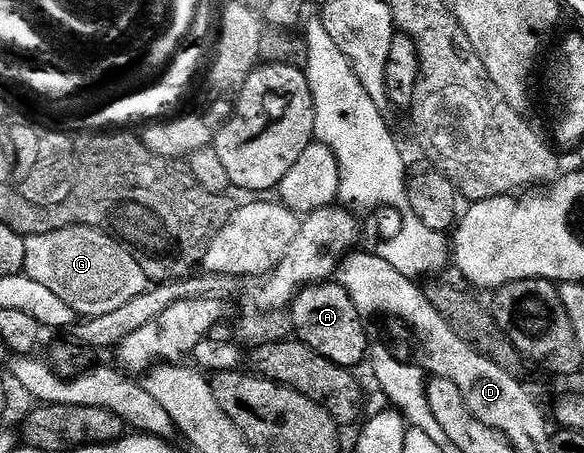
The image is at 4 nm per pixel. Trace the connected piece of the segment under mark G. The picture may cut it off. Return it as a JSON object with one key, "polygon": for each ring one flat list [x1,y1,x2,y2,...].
{"polygon":[[72,226,47,235,31,235,26,239,26,266,24,273,31,281,40,281,42,287,52,289,56,293,58,303,67,303,82,317,93,317,112,313,112,309,120,309,132,297,140,297,147,286,146,271,141,267,139,256,127,247,121,239,98,230,97,227]]}

